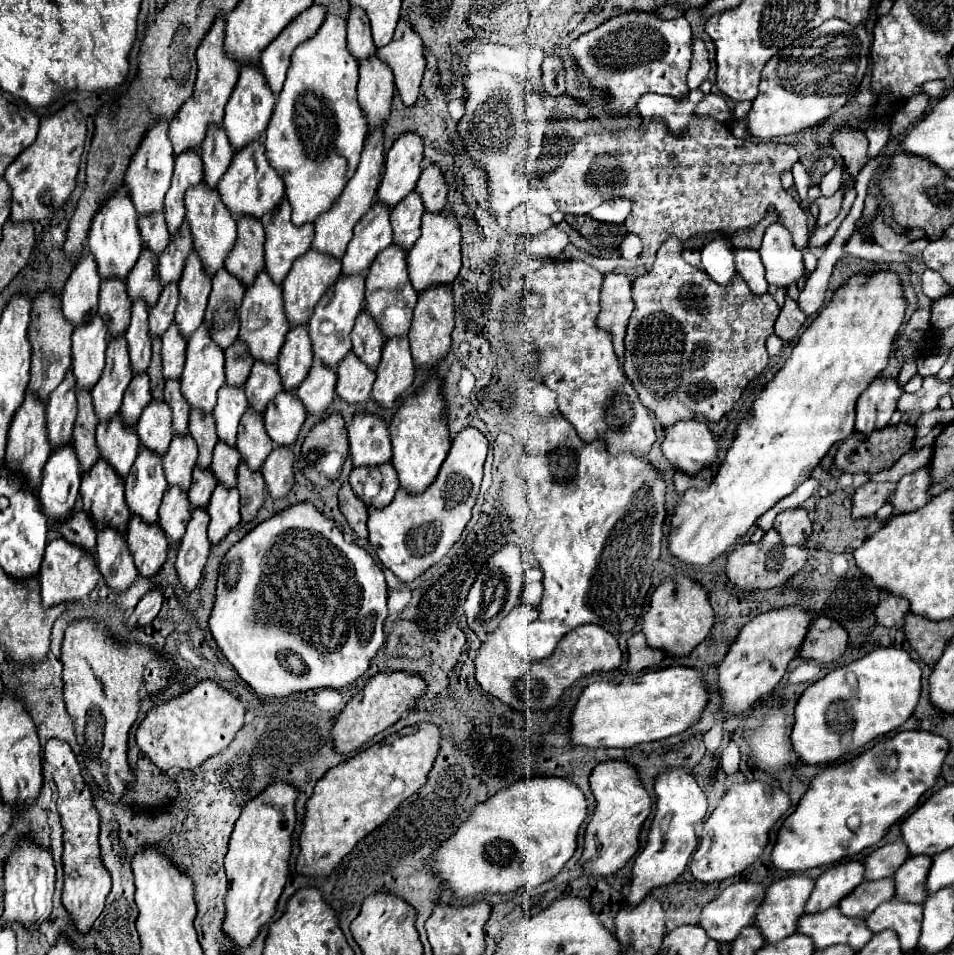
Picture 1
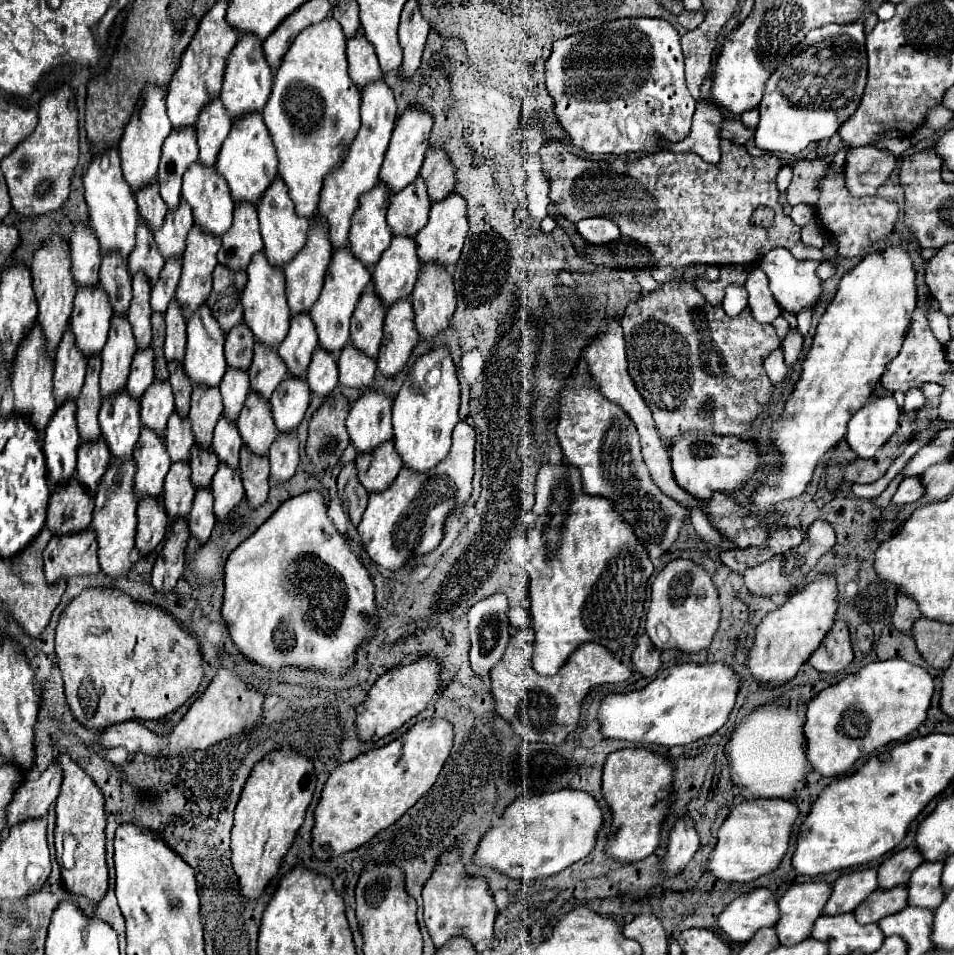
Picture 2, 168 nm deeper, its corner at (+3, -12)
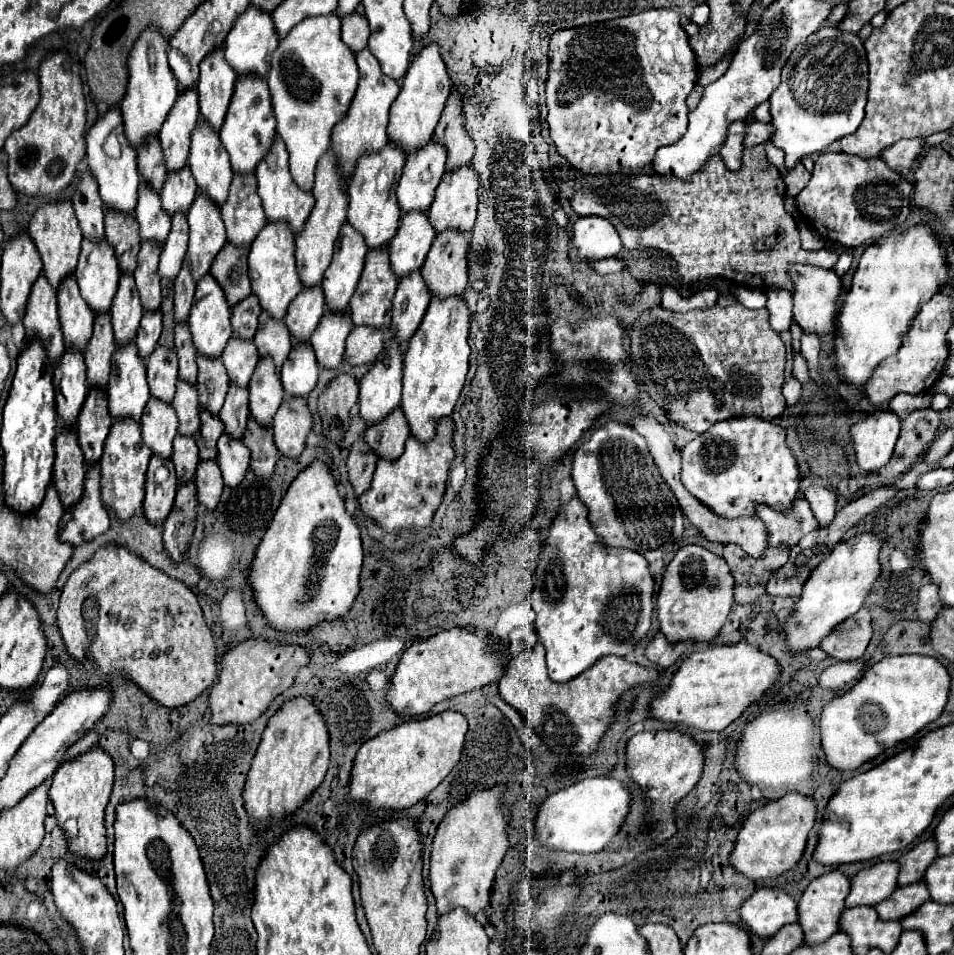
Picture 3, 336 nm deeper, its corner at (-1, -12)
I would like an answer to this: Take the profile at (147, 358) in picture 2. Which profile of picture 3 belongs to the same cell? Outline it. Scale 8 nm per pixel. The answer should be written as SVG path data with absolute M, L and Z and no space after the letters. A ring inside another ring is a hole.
M157 309L155 313L145 311L141 325L137 329L137 337L135 337L137 347L139 347L139 355L143 359L147 359L149 353L155 349L159 335L161 335L161 309Z

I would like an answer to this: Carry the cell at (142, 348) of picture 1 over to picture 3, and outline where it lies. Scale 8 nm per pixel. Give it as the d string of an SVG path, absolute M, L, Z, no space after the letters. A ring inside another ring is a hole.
M143 241L141 251L137 255L137 269L133 271L143 309L147 311L157 311L161 305L161 287L157 275L161 249L163 245L157 241Z

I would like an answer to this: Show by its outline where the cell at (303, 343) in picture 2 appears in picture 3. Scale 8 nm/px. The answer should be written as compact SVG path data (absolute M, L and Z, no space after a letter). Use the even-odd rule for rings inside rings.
M321 285L303 287L289 305L285 323L295 341L309 341L321 315L325 313L325 295Z

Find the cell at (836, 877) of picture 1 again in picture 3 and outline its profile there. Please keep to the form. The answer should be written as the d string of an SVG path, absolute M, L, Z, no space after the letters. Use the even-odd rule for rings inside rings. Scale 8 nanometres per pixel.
M881 861L873 867L861 869L851 881L851 893L847 897L847 907L855 905L869 905L875 907L877 903L889 899L897 889L897 875L899 863L897 861Z

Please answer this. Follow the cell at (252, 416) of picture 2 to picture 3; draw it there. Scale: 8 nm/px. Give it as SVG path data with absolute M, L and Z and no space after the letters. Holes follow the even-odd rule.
M261 357L249 381L249 411L261 425L269 425L285 397L281 377L271 357Z

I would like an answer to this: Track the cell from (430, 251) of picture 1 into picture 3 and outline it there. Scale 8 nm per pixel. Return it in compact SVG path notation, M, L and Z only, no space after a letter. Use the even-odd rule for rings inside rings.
M461 165L445 173L437 187L437 197L429 207L429 219L435 231L457 227L469 233L477 215L477 189L479 177L475 177L473 165Z

